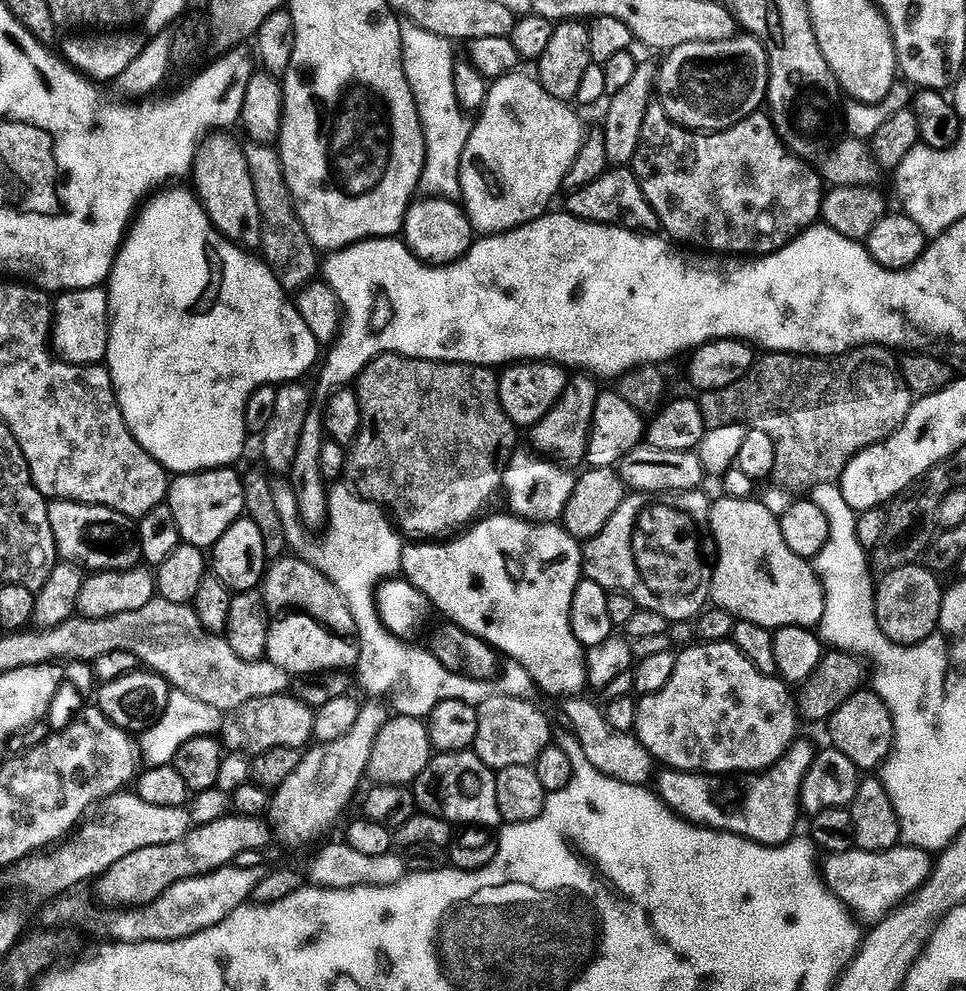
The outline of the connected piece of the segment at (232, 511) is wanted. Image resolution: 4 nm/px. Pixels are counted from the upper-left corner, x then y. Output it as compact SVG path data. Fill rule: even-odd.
M235 467L206 468L203 472L185 472L177 475L168 485L167 503L174 510L180 539L195 548L210 550L226 534L236 520L245 515L244 481Z

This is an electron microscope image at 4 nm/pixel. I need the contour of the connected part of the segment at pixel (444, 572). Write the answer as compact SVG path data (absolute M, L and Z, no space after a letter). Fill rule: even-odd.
M505 514L505 516L492 516L489 520L481 519L475 526L469 527L457 540L452 540L449 544L444 542L412 542L404 549L400 559L400 567L408 583L414 585L416 589L425 596L429 605L436 608L442 615L446 616L451 623L460 628L464 628L470 635L477 636L494 648L497 653L508 655L509 661L518 663L525 669L530 677L531 683L536 683L548 696L560 696L559 698L576 698L581 695L580 691L585 691L588 683L588 661L586 659L586 649L583 644L574 638L574 630L570 626L570 606L574 598L574 590L579 586L582 579L582 544L581 541L573 538L568 531L559 523L554 524L533 524L530 520L522 520L518 516Z

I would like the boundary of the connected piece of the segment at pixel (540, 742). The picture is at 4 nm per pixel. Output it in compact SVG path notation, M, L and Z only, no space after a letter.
M491 696L480 702L476 712L474 751L485 766L493 770L510 766L532 766L553 743L552 724L540 708L520 696Z

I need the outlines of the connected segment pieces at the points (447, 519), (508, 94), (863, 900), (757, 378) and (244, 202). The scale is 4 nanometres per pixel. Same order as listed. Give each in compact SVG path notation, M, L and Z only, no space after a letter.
M385 354L369 361L361 369L354 381L354 391L360 408L360 425L351 441L352 449L349 447L346 452L347 483L365 500L369 500L372 504L379 504L381 508L387 510L395 527L401 533L409 532L412 538L440 538L443 537L440 536L443 532L448 532L451 528L463 529L471 525L481 515L479 512L483 510L484 503L495 492L501 491L504 482L504 466L512 459L518 448L516 445L518 429L506 414L506 410L502 410L497 373L483 364L451 364L446 360L416 360L413 356Z
M520 70L500 74L491 81L488 98L479 109L472 133L462 150L460 191L462 207L473 229L480 234L499 234L520 228L545 215L548 203L560 187L565 187L568 172L581 155L580 120L563 100L556 100L541 86L539 79L523 76Z
M897 846L885 852L837 852L827 857L822 875L829 888L861 921L879 922L912 899L932 877L934 860L923 848Z
M866 344L840 356L825 358L799 352L768 352L757 359L738 382L722 390L710 390L699 397L705 429L743 424L748 430L762 430L774 442L774 470L771 483L796 494L811 494L818 486L836 484L846 466L859 452L889 440L906 422L914 403L910 386L900 373L895 351L879 344Z
M216 130L197 143L196 160L192 163L190 180L196 183L196 199L206 210L215 228L227 240L233 240L249 250L256 250L260 247L260 215L254 182L250 178L250 162L244 153L245 145L239 144L234 137L227 134L227 131Z

